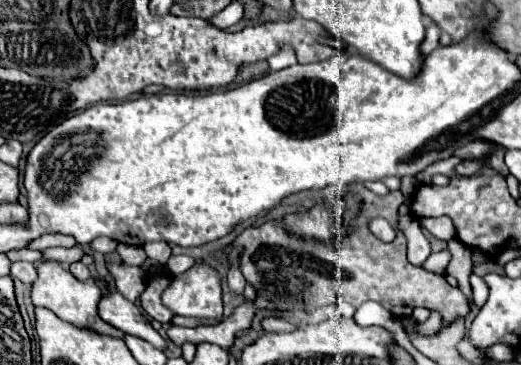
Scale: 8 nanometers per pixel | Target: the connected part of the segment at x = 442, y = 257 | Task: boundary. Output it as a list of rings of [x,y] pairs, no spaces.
[[[443,250],[443,252],[433,252],[427,260],[425,260],[425,264],[421,266],[421,268],[425,268],[425,270],[429,270],[429,272],[433,272],[433,274],[445,274],[445,270],[439,270],[439,266],[447,266],[447,262],[451,260],[451,254],[447,252],[447,250]]]

